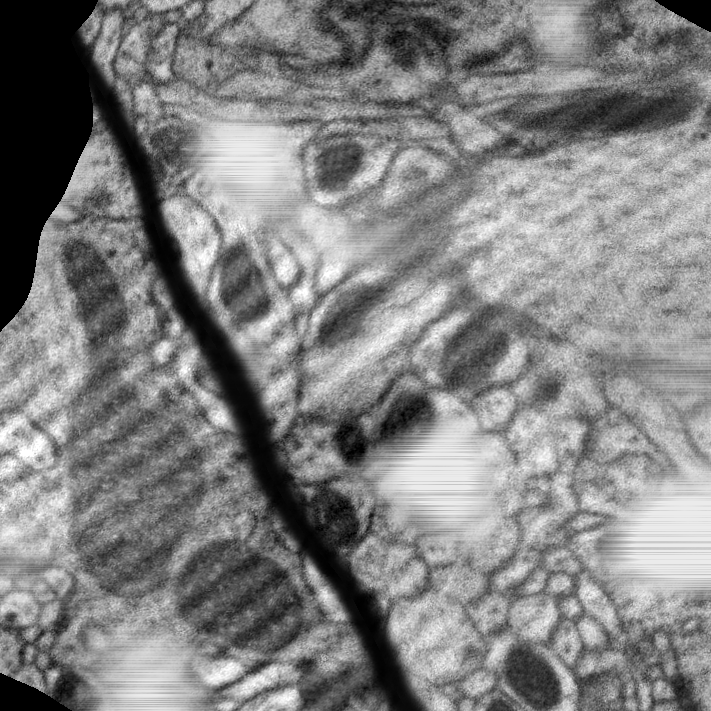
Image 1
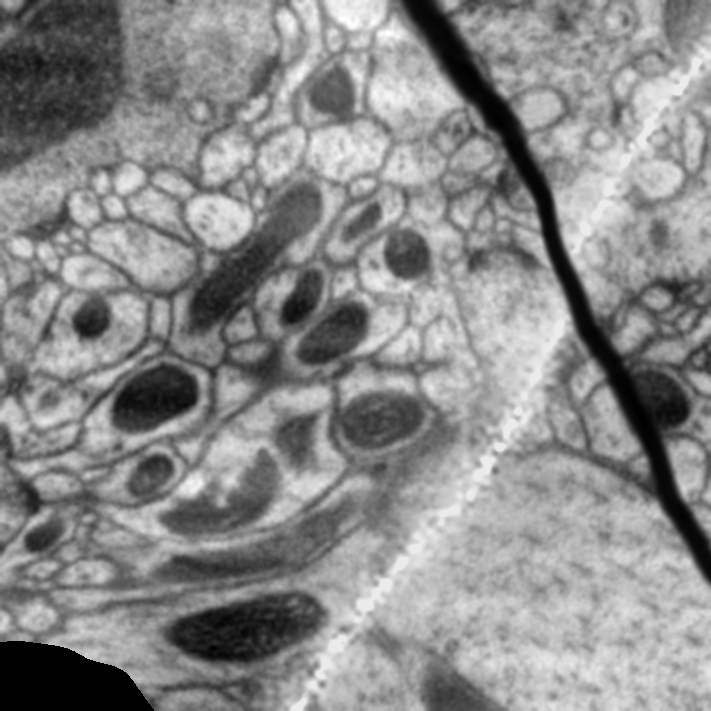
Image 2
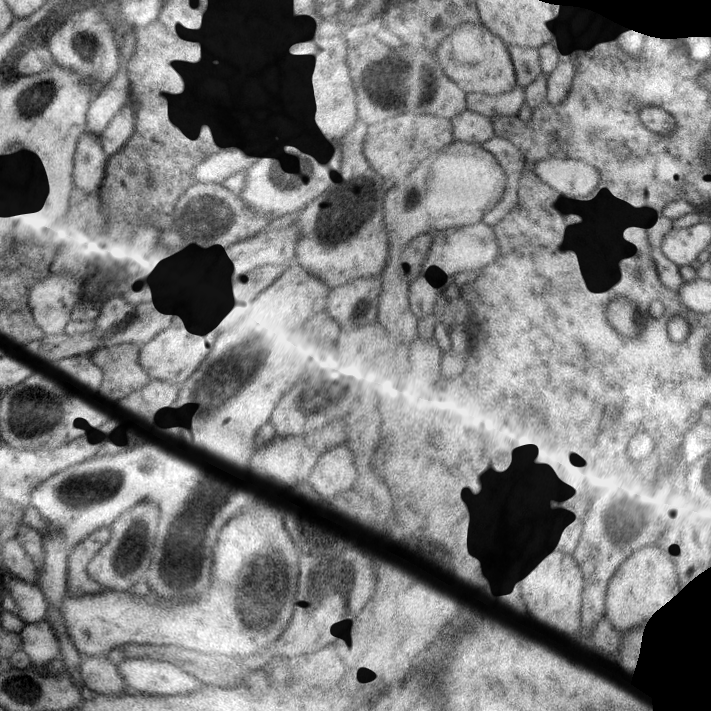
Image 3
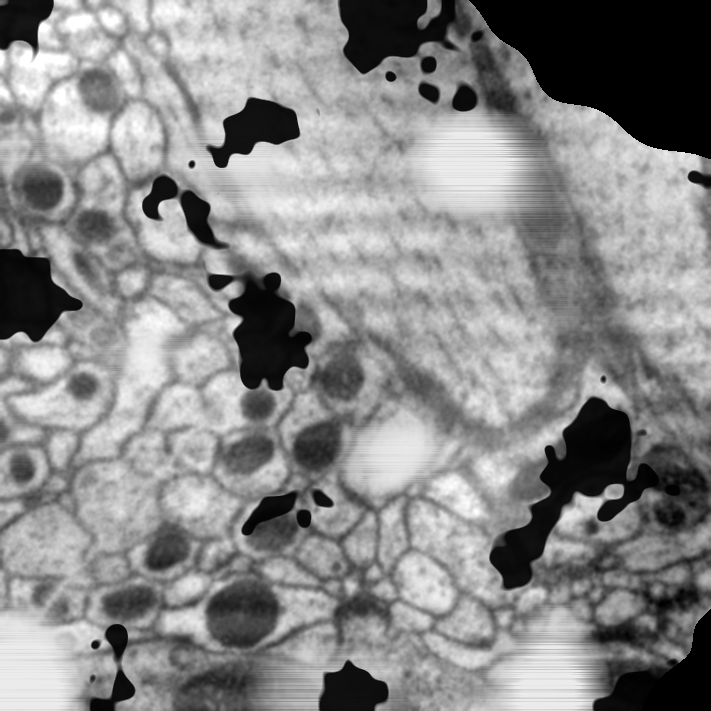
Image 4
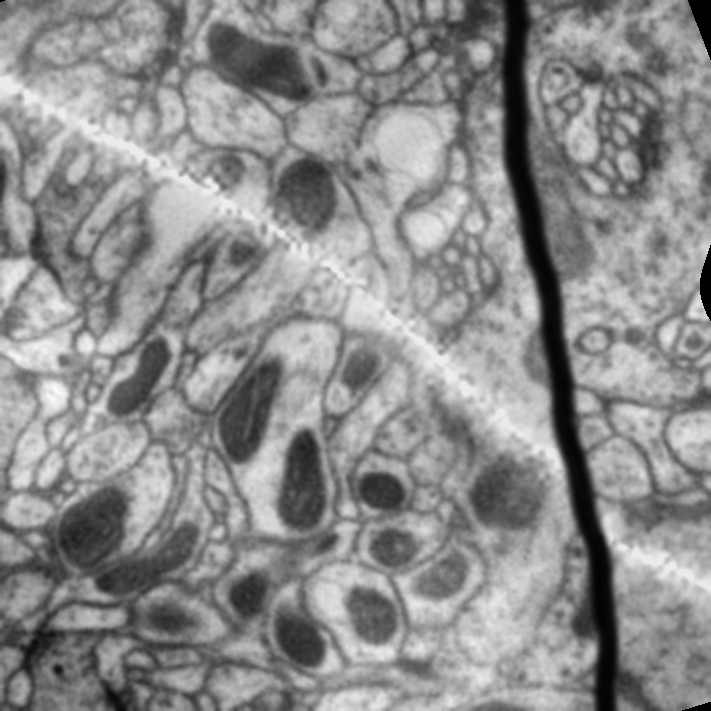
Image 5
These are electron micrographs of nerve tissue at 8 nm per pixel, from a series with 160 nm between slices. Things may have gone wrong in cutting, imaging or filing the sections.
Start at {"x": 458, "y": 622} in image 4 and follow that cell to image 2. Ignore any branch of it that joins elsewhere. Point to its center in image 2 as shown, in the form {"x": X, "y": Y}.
{"x": 153, "y": 208}

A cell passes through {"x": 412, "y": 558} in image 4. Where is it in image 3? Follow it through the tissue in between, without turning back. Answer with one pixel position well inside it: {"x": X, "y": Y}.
{"x": 172, "y": 356}

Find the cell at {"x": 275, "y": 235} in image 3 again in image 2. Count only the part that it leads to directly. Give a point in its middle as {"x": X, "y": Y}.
{"x": 340, "y": 86}

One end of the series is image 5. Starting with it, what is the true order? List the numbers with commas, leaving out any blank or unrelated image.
5, 3, 2, 1, 4

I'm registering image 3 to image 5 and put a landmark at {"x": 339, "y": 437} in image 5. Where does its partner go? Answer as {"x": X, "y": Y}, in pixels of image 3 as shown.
{"x": 274, "y": 463}

